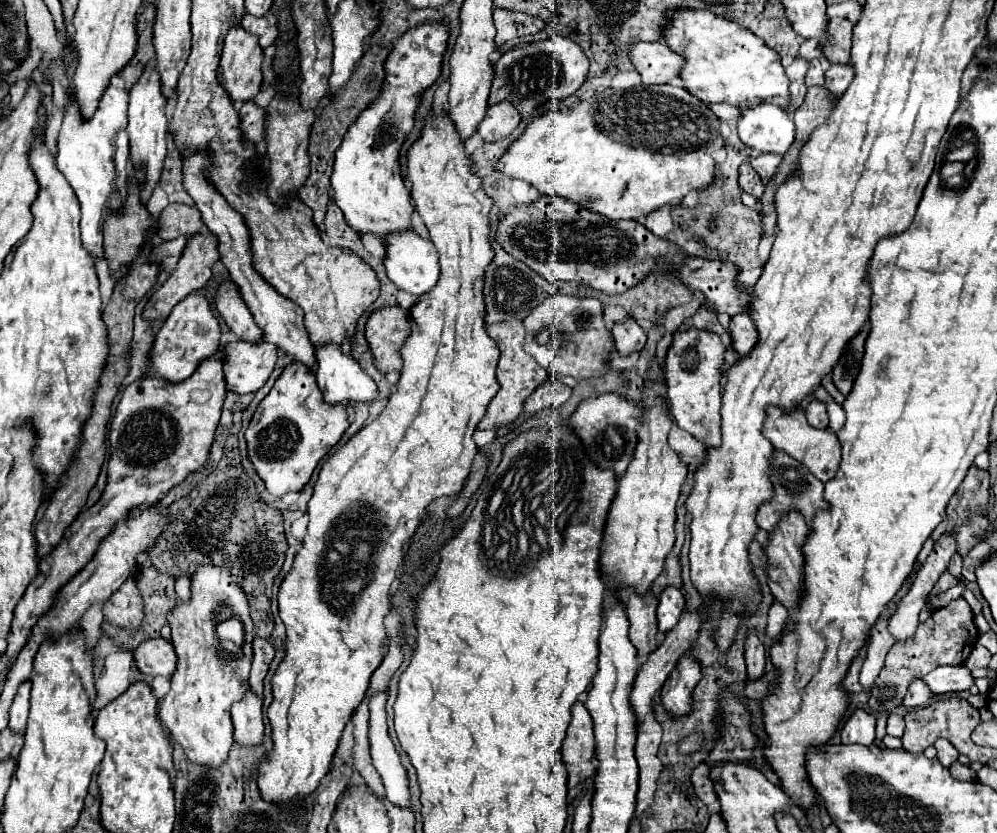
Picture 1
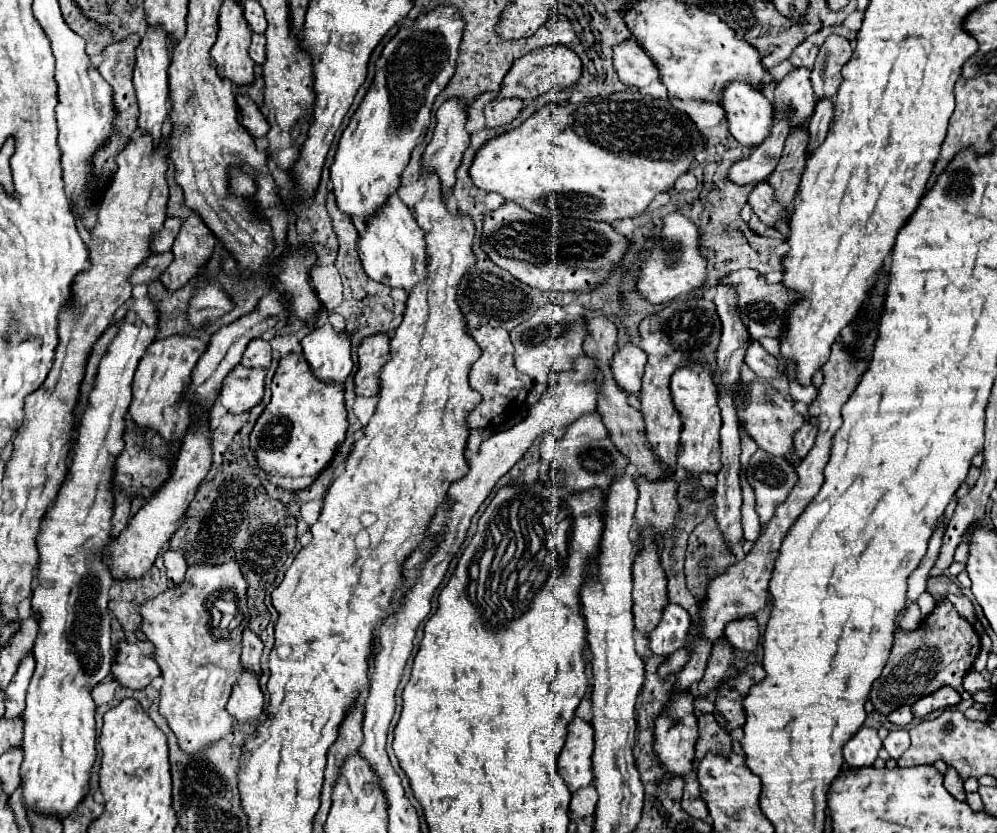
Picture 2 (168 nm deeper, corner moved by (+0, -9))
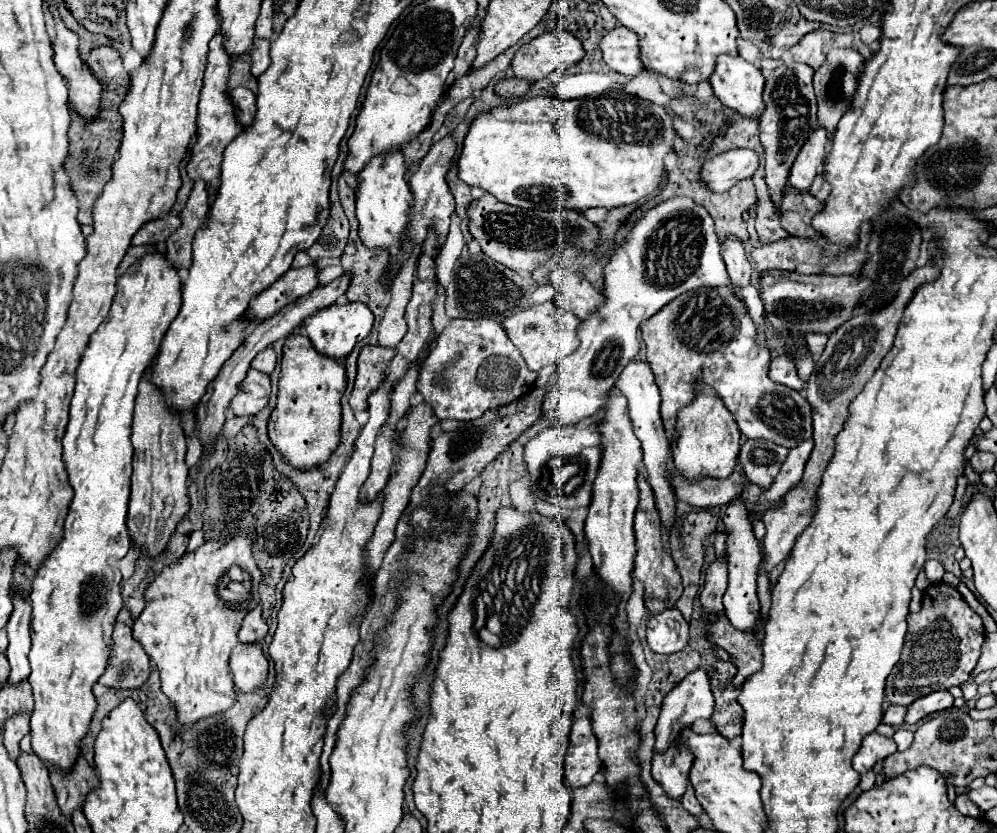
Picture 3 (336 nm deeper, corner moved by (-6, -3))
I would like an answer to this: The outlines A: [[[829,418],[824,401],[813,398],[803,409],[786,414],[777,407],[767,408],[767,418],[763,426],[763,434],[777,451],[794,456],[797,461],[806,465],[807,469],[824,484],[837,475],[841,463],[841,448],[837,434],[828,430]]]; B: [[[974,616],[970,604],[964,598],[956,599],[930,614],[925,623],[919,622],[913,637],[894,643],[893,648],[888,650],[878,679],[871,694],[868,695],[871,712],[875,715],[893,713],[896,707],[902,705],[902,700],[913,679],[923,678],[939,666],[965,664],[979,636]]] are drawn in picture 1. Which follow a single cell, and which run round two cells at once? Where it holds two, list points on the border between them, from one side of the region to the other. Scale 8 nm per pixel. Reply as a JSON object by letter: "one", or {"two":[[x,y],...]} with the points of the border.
{"A":{"two":[[805,411],[804,416],[811,426],[818,429],[827,428]]},"B":"one"}

